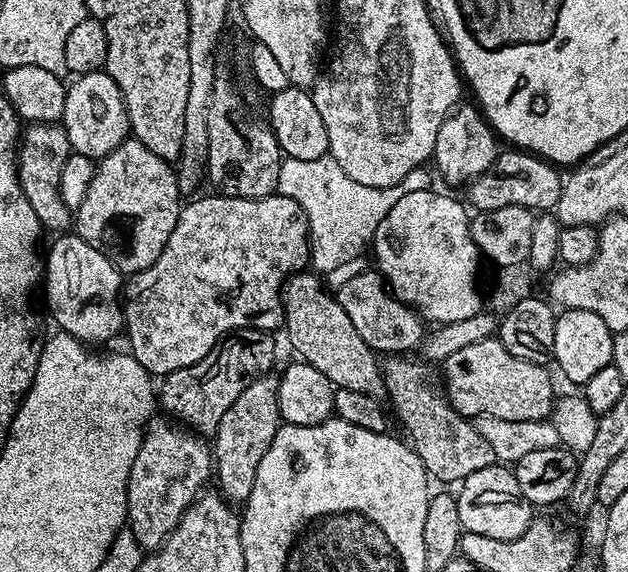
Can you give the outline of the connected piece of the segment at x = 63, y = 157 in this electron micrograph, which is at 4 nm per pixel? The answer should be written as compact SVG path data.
M30 123L25 126L16 150L18 166L18 182L36 211L36 219L42 224L43 230L51 234L62 235L72 225L72 210L64 203L60 195L60 175L64 175L64 163L68 163L71 155L66 128L61 123Z

